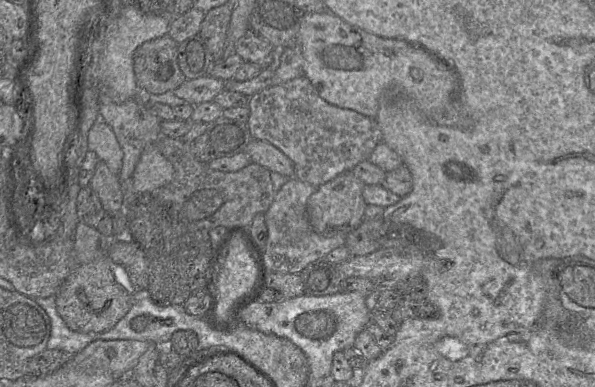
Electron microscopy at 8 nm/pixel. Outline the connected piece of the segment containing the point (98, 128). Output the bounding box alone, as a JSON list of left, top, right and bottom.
[88,120,123,176]

